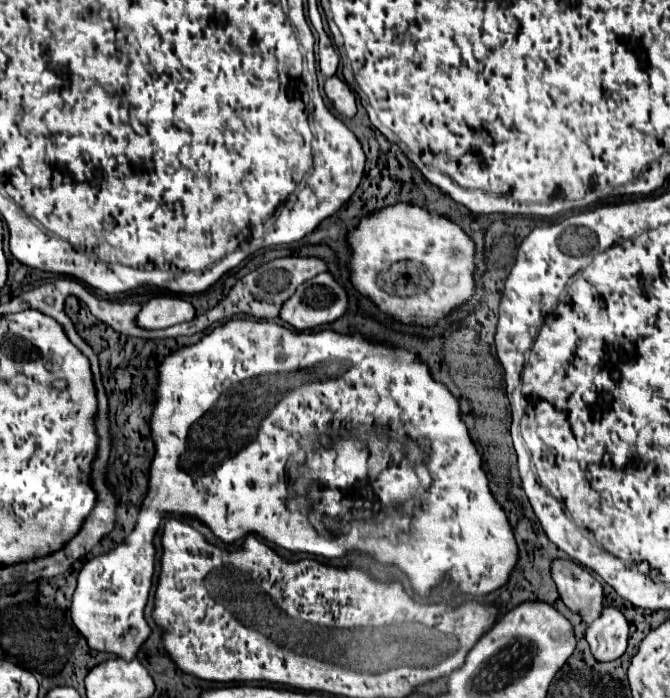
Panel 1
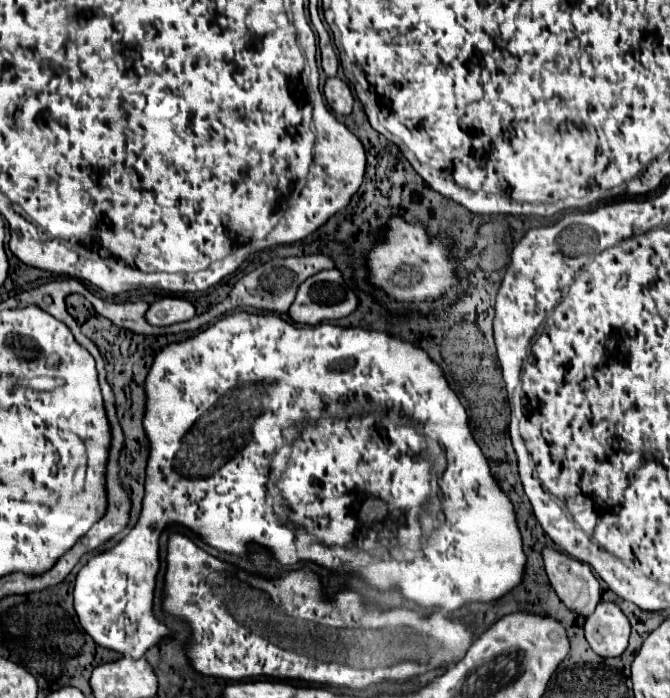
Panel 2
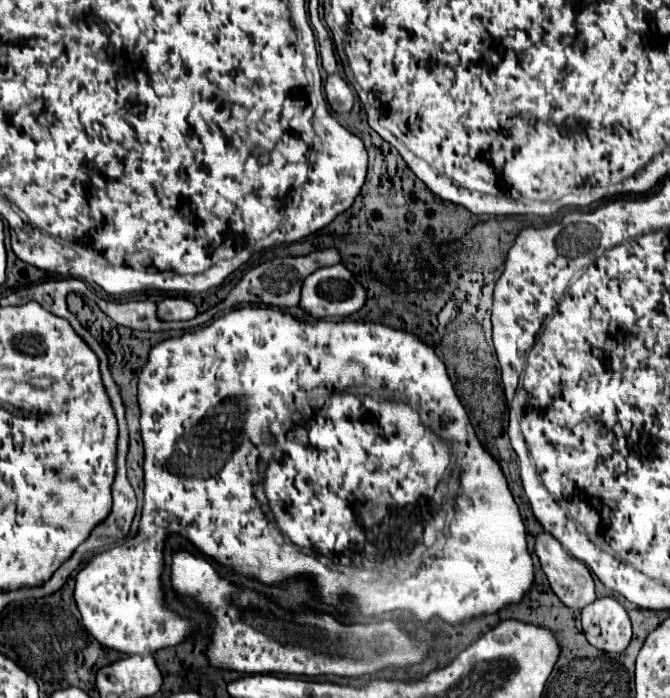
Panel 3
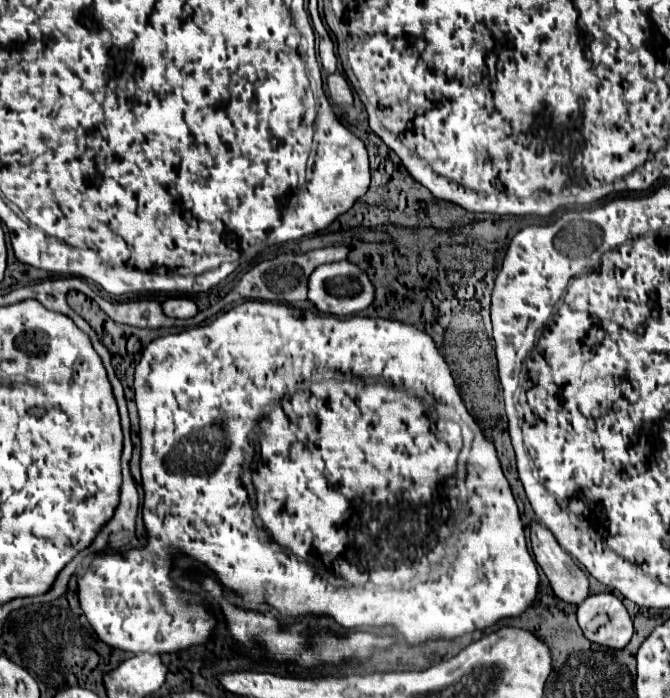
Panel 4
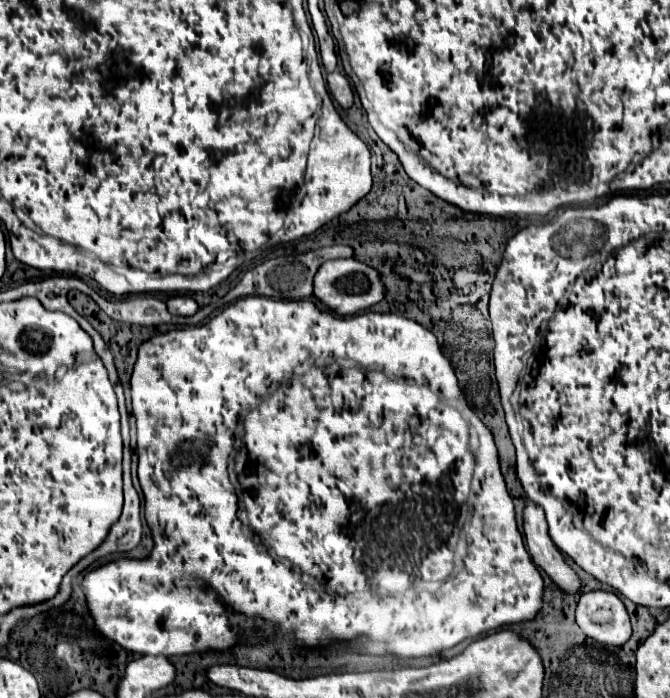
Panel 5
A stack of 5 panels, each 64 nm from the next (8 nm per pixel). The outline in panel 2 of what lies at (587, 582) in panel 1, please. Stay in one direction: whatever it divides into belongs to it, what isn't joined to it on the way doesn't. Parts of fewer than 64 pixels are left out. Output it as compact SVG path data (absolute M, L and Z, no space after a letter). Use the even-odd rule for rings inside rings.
M544 548L542 556L550 584L566 608L578 616L590 616L600 604L600 584L590 566L554 548Z

